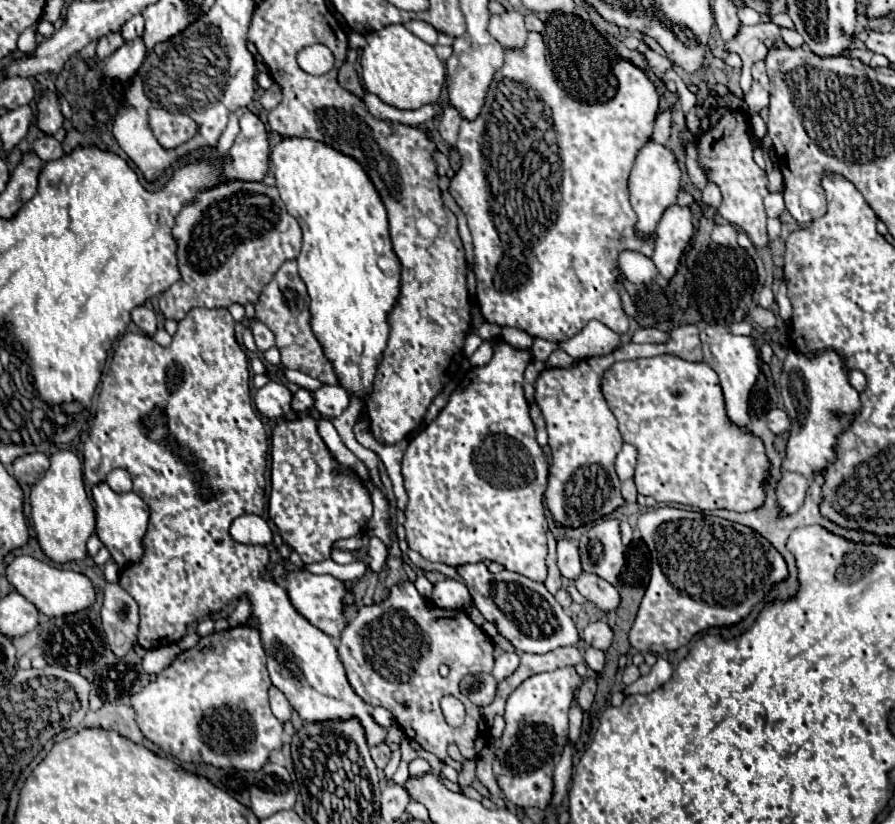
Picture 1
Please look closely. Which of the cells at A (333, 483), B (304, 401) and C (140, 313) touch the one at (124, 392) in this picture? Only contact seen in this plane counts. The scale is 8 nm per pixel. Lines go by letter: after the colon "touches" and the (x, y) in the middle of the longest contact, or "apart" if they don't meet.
A: touches (269, 450)
B: apart
C: touches (144, 333)

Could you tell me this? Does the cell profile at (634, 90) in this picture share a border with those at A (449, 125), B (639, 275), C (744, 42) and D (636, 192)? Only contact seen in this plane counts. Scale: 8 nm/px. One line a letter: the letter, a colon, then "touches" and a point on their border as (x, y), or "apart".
A: touches (458, 132)
B: touches (632, 250)
C: apart
D: touches (630, 201)

